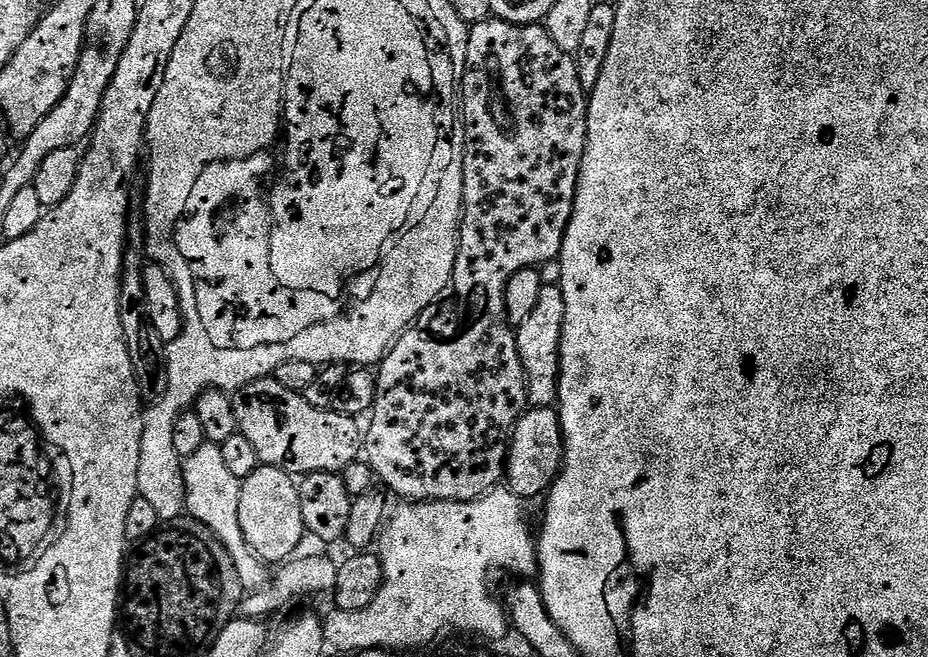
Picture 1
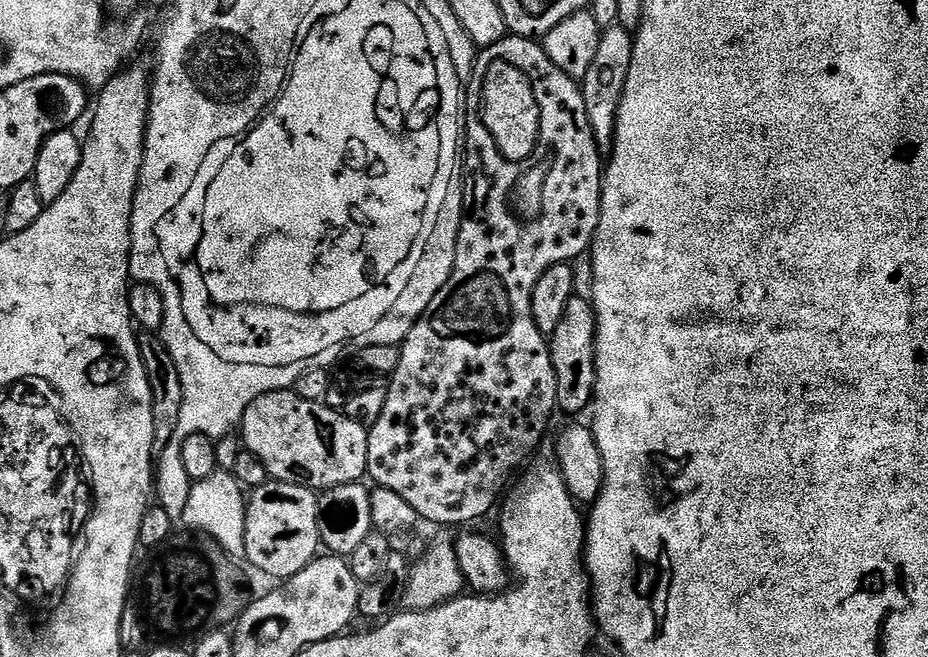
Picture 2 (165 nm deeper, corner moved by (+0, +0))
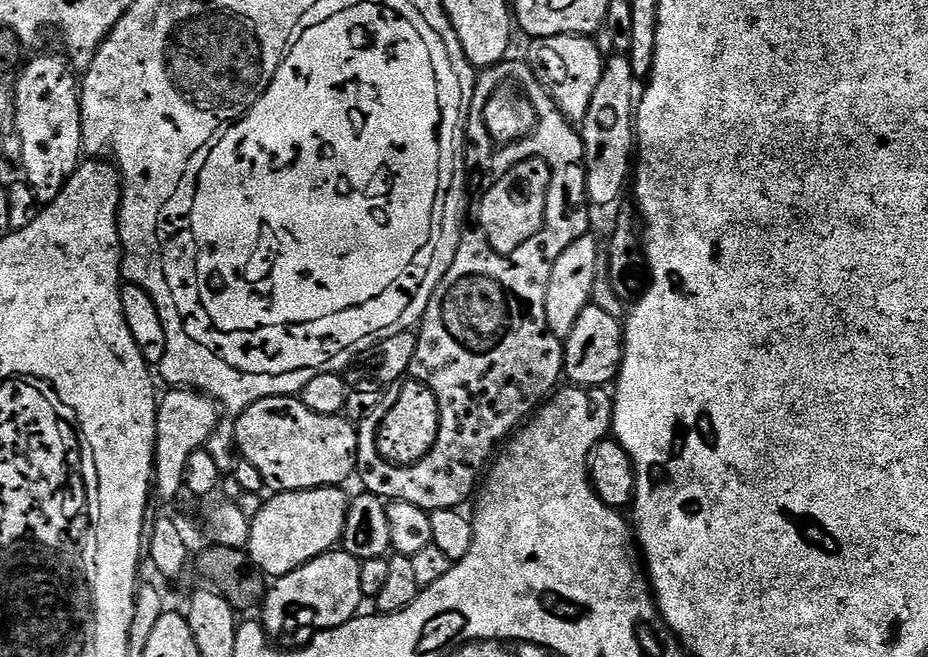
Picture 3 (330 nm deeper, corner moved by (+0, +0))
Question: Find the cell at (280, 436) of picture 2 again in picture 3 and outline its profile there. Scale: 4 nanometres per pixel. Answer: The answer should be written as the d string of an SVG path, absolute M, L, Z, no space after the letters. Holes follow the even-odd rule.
M296 396L262 398L235 417L234 424L239 455L255 466L262 474L265 489L273 493L335 488L350 479L356 468L360 440L352 429L353 421L343 415L314 414Z

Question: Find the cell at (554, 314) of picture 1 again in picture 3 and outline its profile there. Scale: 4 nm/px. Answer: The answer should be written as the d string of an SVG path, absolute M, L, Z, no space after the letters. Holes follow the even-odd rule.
M596 302L588 303L578 314L574 328L564 345L564 376L573 385L582 388L598 388L608 386L620 374L622 358L624 357L624 330L621 321L615 320L604 308L599 308Z

